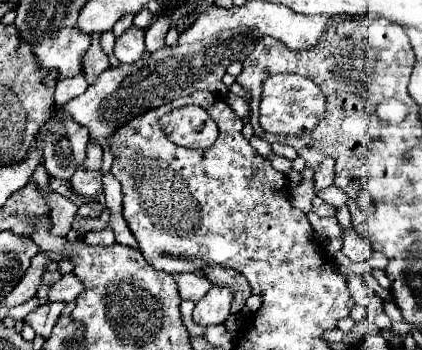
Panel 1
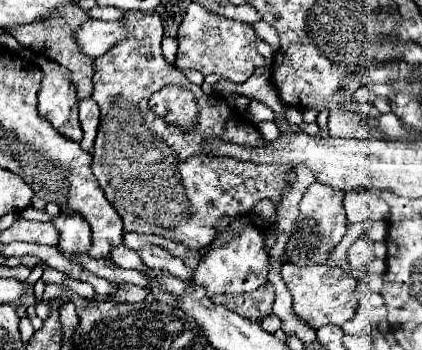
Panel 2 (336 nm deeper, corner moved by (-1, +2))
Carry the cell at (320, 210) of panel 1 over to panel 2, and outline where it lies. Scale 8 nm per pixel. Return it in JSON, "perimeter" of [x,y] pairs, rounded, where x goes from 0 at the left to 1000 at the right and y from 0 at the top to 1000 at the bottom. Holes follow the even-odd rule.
{"perimeter":[[[735,526],[711,571],[711,611],[701,629],[701,657],[687,669],[682,703],[678,703],[678,737],[682,749],[701,760],[739,760],[739,754],[768,754],[782,731],[782,720],[796,709],[796,697],[820,669],[820,606],[810,589],[815,554],[768,531],[768,526]]]}

